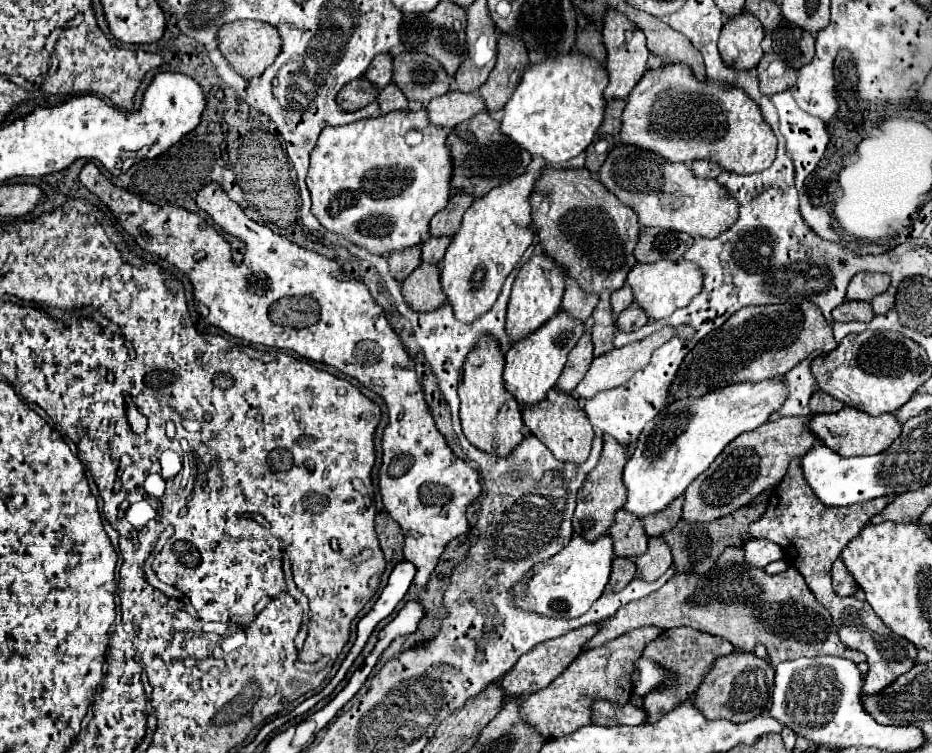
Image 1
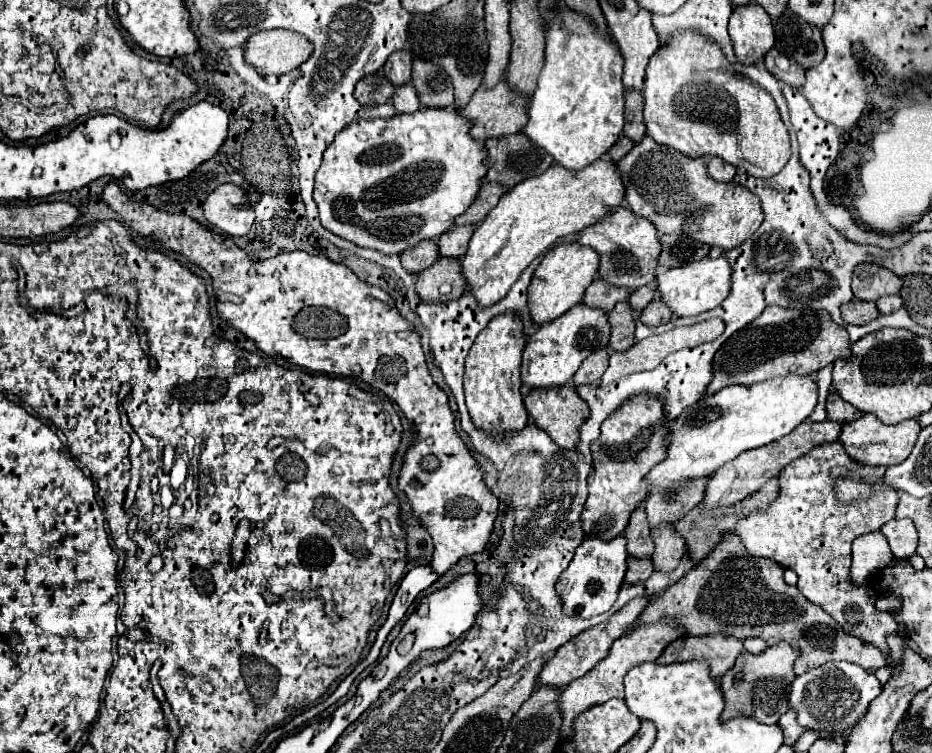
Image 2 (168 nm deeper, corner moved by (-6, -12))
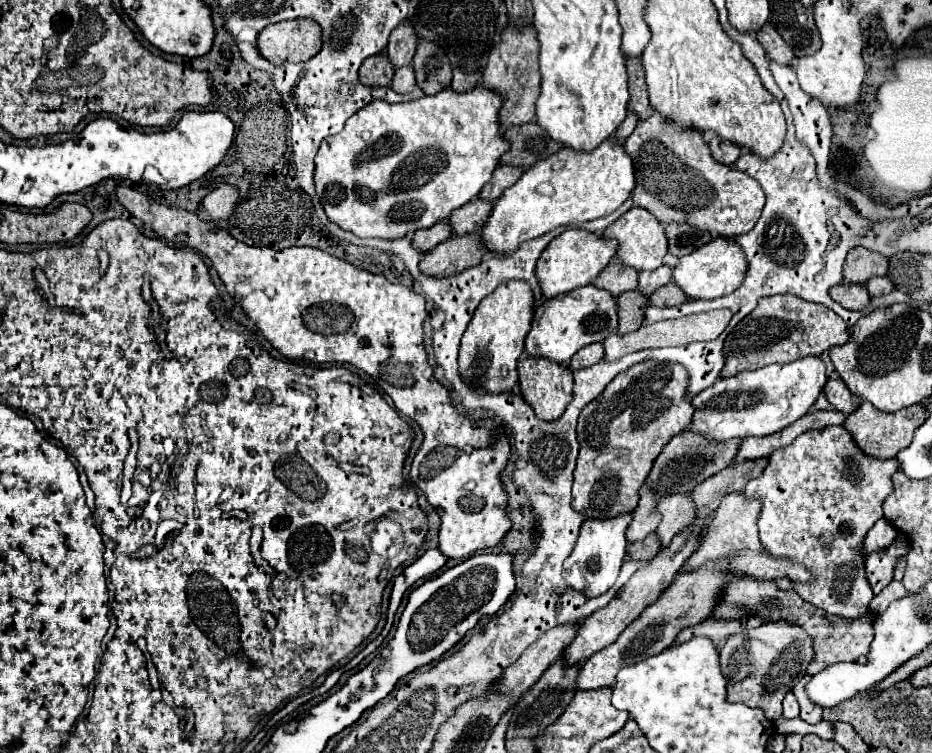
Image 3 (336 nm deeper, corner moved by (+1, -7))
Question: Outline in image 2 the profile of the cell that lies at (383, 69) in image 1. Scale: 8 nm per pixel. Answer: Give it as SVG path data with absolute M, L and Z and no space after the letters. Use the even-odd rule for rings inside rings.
M399 50L389 56L389 60L383 66L385 76L393 82L393 86L401 86L411 80L411 52L409 50Z

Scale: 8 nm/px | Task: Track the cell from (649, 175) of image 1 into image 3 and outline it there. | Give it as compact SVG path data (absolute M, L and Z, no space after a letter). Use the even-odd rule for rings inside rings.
M654 113L652 117L636 125L632 135L624 141L624 151L630 155L634 163L634 177L636 177L636 187L632 191L634 205L650 211L662 225L674 221L690 223L702 231L708 231L712 237L734 239L738 235L748 233L760 219L764 207L764 193L760 185L752 177L740 173L738 169L716 163L710 155L708 145L702 139L702 133L696 133L696 129L688 131L672 129L668 121L664 121L658 113Z

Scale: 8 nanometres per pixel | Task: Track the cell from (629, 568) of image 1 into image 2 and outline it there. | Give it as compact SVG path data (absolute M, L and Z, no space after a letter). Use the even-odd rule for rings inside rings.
M629 556L627 558L627 574L625 574L625 584L639 584L643 580L647 580L653 572L653 562L651 558L635 558Z

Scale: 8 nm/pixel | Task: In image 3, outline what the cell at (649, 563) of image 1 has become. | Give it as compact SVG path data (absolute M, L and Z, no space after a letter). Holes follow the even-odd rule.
M688 495L662 497L656 505L656 511L662 515L662 521L656 529L656 535L658 535L662 547L668 547L670 541L682 529L686 529L690 523L694 523L694 505Z

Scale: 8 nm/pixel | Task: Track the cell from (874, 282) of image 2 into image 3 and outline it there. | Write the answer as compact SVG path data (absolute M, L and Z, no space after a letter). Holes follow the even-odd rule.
M856 247L848 253L844 263L844 279L854 285L866 285L872 277L888 275L888 259L884 255L872 253L864 247Z

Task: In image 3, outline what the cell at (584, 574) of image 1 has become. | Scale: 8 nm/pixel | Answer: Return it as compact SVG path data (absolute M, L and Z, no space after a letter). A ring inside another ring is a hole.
M620 515L612 521L584 521L580 529L580 537L574 545L574 551L570 557L564 561L564 581L572 585L576 591L584 593L586 597L598 597L606 593L614 583L620 573L620 567L626 557L626 527L630 523L632 515Z

